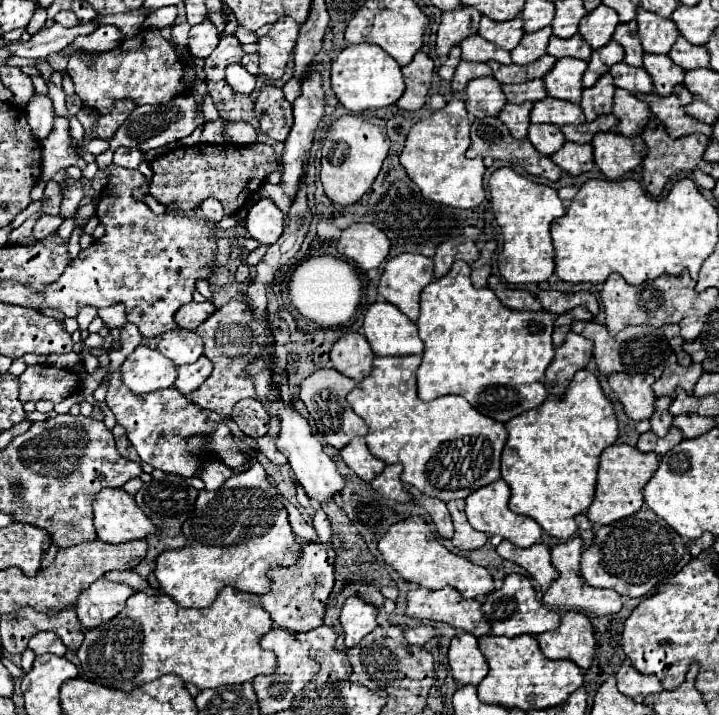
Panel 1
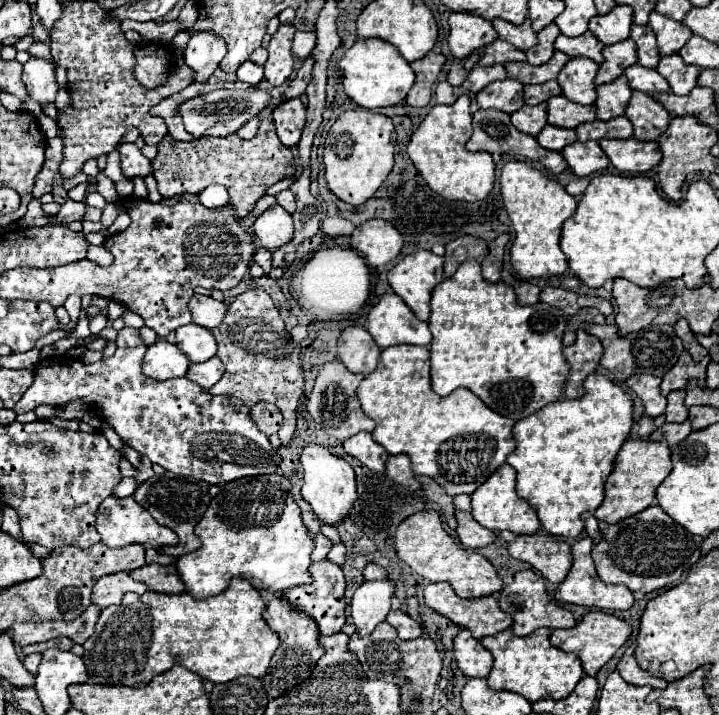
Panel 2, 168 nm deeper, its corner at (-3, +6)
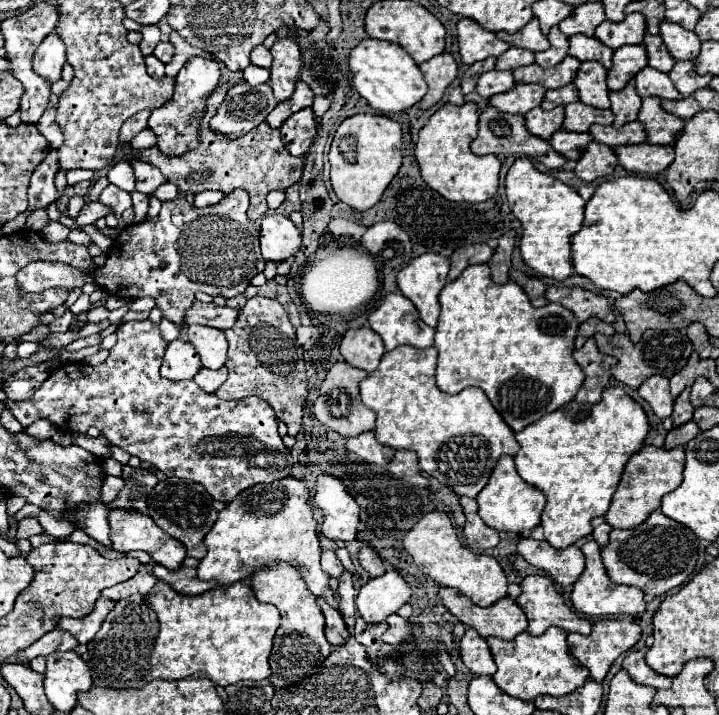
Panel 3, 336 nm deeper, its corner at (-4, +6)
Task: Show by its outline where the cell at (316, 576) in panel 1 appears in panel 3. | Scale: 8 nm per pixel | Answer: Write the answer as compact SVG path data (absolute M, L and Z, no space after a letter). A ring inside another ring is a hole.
M318 598L318 604L326 616L326 638L328 638L328 642L334 646L344 646L350 634L346 630L346 624L344 624L340 612L330 608L328 604L324 604L324 600L320 600L320 598Z

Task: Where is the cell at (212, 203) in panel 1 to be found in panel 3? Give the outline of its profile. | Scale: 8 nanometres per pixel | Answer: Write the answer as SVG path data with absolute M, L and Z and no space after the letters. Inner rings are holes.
M200 192L200 194L196 194L194 206L196 206L196 208L214 206L214 204L218 204L222 198L224 198L224 194L222 194L222 192Z

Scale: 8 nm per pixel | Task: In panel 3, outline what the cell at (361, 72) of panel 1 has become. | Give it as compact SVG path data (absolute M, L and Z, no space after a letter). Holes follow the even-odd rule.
M374 38L362 40L350 52L350 72L354 76L354 86L358 94L380 114L392 114L412 108L424 98L428 90L426 80L414 58L394 42L382 42Z

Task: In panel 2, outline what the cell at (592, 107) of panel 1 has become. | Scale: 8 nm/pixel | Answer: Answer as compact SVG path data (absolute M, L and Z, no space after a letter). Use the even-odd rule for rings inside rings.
M623 74L609 84L597 86L597 100L595 100L597 120L611 120L621 116L629 98L631 98L631 88Z

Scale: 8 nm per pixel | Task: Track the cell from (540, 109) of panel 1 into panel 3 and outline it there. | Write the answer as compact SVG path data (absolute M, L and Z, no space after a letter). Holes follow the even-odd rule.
M572 102L572 104L566 104L564 108L566 108L566 118L562 124L564 130L588 132L592 124L612 124L614 122L612 110L598 110L582 102Z

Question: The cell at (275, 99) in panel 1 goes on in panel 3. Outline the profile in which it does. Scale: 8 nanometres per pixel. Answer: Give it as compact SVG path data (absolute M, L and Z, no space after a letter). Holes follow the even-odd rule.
M312 108L300 110L290 116L280 128L282 142L292 156L306 156L310 144L316 138L316 118Z

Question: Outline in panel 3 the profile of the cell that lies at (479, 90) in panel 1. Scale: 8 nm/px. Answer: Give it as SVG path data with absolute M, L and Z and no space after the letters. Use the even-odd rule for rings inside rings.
M518 84L516 88L512 88L512 92L502 92L500 96L494 96L490 104L510 114L526 114L528 110L542 104L544 94L546 94L546 88L542 86Z

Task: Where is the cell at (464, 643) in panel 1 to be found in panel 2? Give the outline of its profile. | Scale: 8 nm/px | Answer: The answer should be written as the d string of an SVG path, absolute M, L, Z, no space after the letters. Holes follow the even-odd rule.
M465 628L455 636L453 654L459 670L469 678L485 678L493 668L491 652Z

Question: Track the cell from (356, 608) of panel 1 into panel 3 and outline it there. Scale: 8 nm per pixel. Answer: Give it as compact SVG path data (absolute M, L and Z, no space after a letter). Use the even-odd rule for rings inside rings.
M388 570L382 576L370 578L356 596L358 614L368 622L384 622L412 596L408 582L396 572Z

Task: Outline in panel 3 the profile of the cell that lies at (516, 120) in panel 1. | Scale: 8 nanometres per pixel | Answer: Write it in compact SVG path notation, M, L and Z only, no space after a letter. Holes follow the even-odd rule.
M564 106L554 108L554 110L548 110L548 112L542 110L542 108L534 108L524 118L526 118L526 128L534 136L540 136L544 140L550 140L550 136L562 128L562 122L564 122Z

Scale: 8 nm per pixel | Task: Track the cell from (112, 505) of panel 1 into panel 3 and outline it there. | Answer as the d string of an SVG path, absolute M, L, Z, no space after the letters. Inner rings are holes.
M110 512L108 516L110 522L110 540L112 540L112 548L118 552L134 552L134 550L142 550L146 554L150 554L152 562L162 564L170 570L178 570L186 558L186 548L174 540L172 536L168 536L166 532L162 532L162 528L156 526L156 522L150 516L134 516L134 514L126 514L126 512Z

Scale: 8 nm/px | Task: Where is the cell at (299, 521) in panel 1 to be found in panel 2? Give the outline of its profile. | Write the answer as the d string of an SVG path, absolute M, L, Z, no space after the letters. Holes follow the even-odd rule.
M315 534L313 542L315 542L315 550L313 550L311 558L313 560L323 560L327 556L327 552L329 552L329 548L331 548L333 542L327 536L323 536L323 534Z

